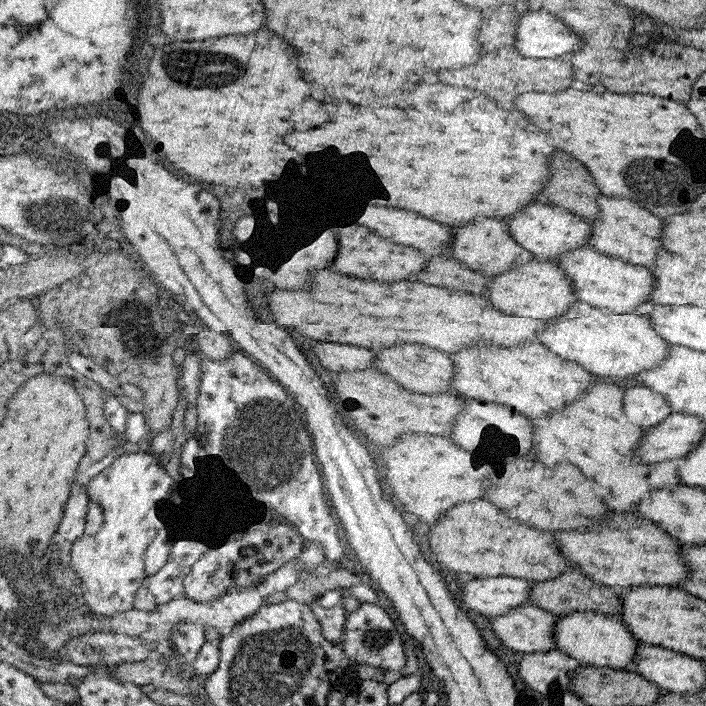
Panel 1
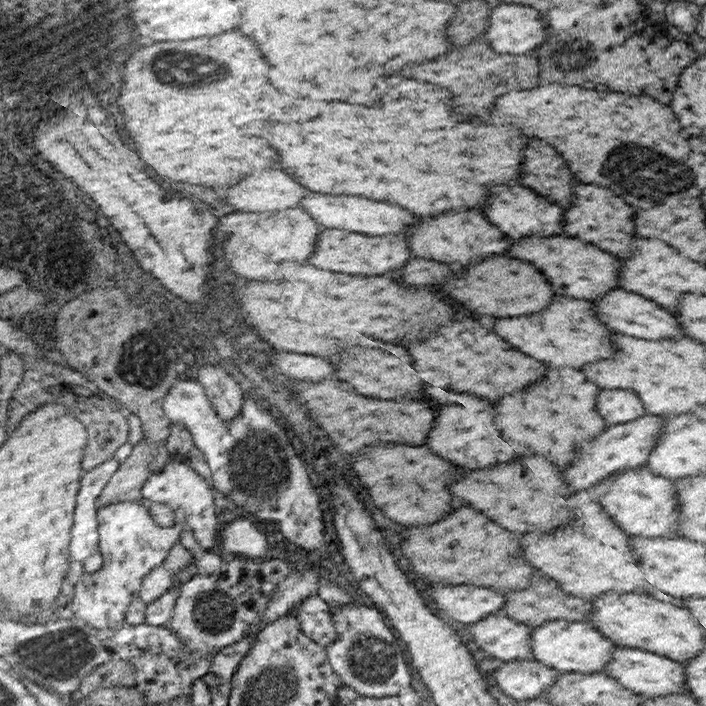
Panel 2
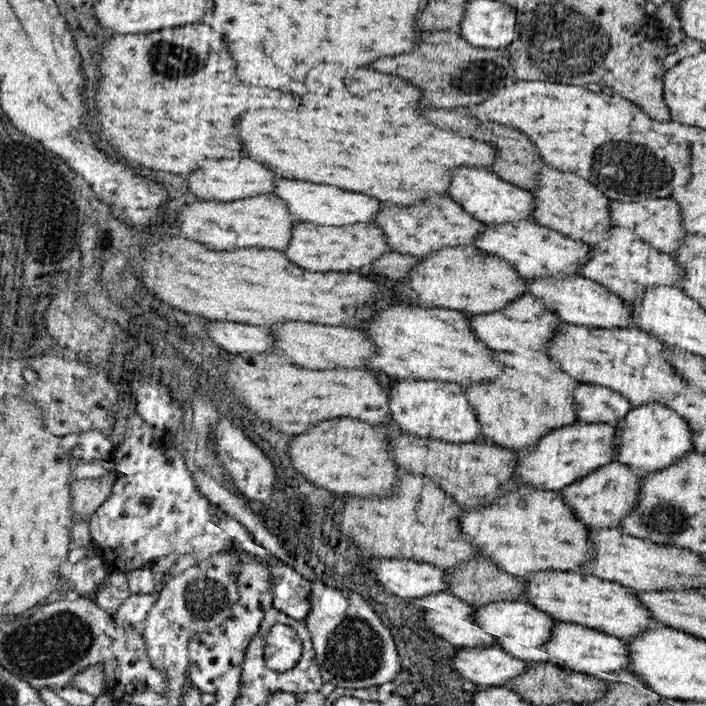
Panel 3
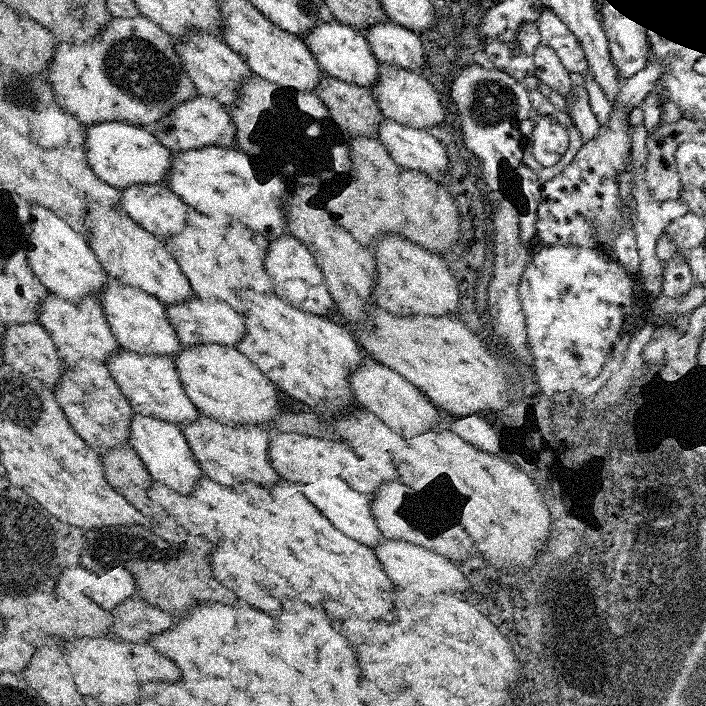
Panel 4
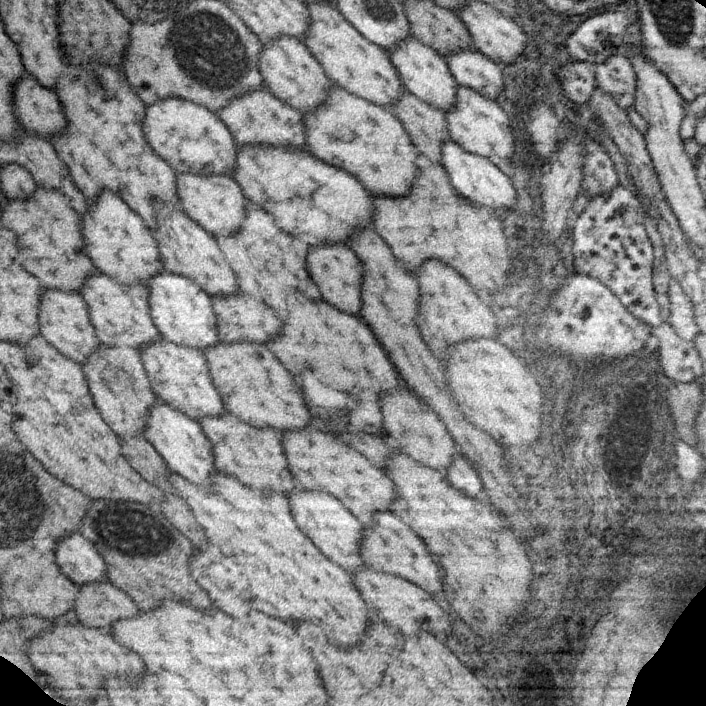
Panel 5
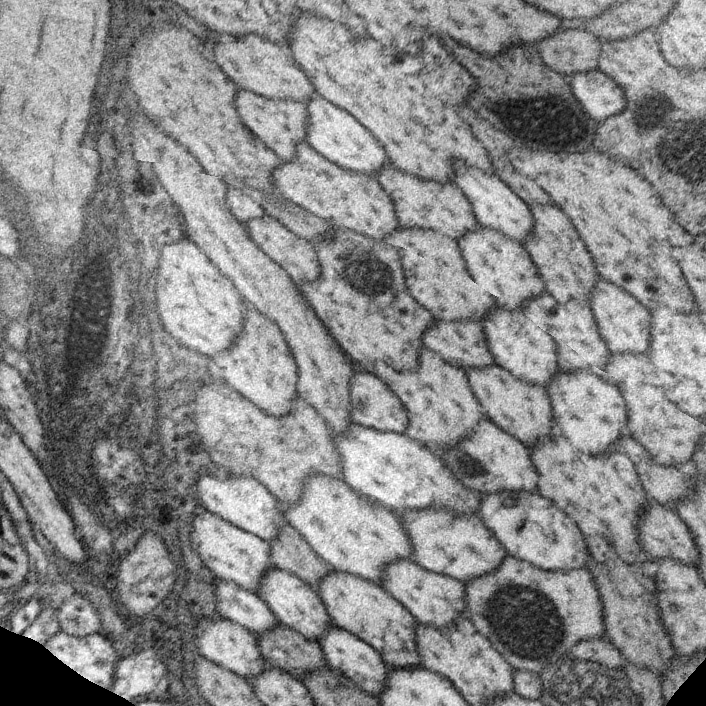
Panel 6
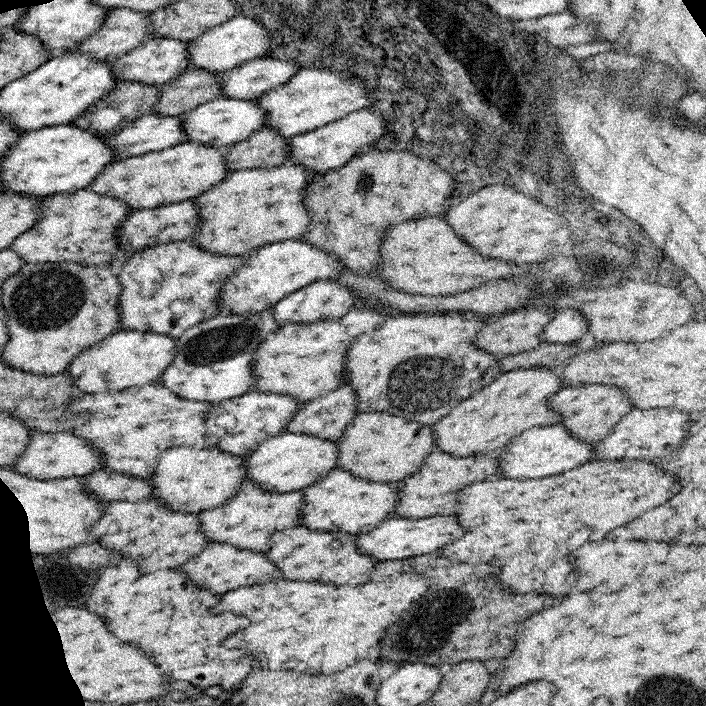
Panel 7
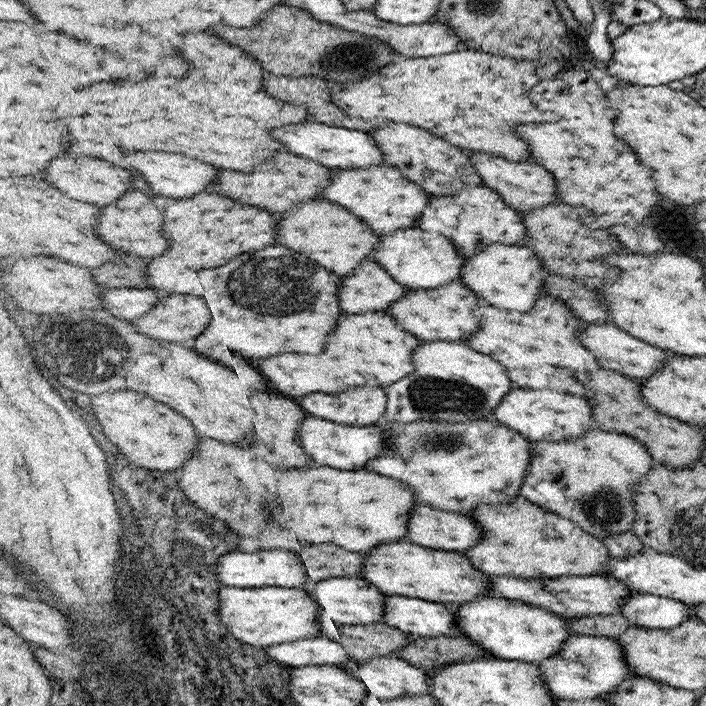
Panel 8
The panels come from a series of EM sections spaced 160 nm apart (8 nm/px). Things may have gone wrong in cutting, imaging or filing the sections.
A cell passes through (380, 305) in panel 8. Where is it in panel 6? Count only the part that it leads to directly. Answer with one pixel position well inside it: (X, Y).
(463, 345)

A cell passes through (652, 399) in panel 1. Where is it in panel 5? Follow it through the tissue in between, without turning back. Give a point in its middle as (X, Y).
(216, 202)

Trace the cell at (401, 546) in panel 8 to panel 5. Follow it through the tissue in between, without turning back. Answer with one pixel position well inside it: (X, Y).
(358, 64)

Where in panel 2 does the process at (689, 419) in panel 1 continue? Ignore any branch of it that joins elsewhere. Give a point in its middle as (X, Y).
(624, 446)

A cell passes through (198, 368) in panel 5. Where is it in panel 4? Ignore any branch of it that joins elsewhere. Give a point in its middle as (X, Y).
(150, 383)

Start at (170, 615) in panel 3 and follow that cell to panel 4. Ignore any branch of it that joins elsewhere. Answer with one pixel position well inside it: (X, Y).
(660, 177)

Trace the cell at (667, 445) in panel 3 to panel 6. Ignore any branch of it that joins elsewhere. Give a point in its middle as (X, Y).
(533, 528)

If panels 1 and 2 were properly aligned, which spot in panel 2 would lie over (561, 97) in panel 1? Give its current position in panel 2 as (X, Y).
(561, 94)

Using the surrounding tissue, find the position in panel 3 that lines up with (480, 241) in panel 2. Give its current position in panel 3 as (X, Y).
(478, 238)

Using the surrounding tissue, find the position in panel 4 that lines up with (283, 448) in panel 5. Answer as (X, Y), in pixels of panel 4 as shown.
(286, 463)

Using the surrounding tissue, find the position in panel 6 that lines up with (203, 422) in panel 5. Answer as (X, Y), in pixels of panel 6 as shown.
(498, 251)

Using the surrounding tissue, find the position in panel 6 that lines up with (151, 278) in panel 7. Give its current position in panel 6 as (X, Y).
(435, 546)

